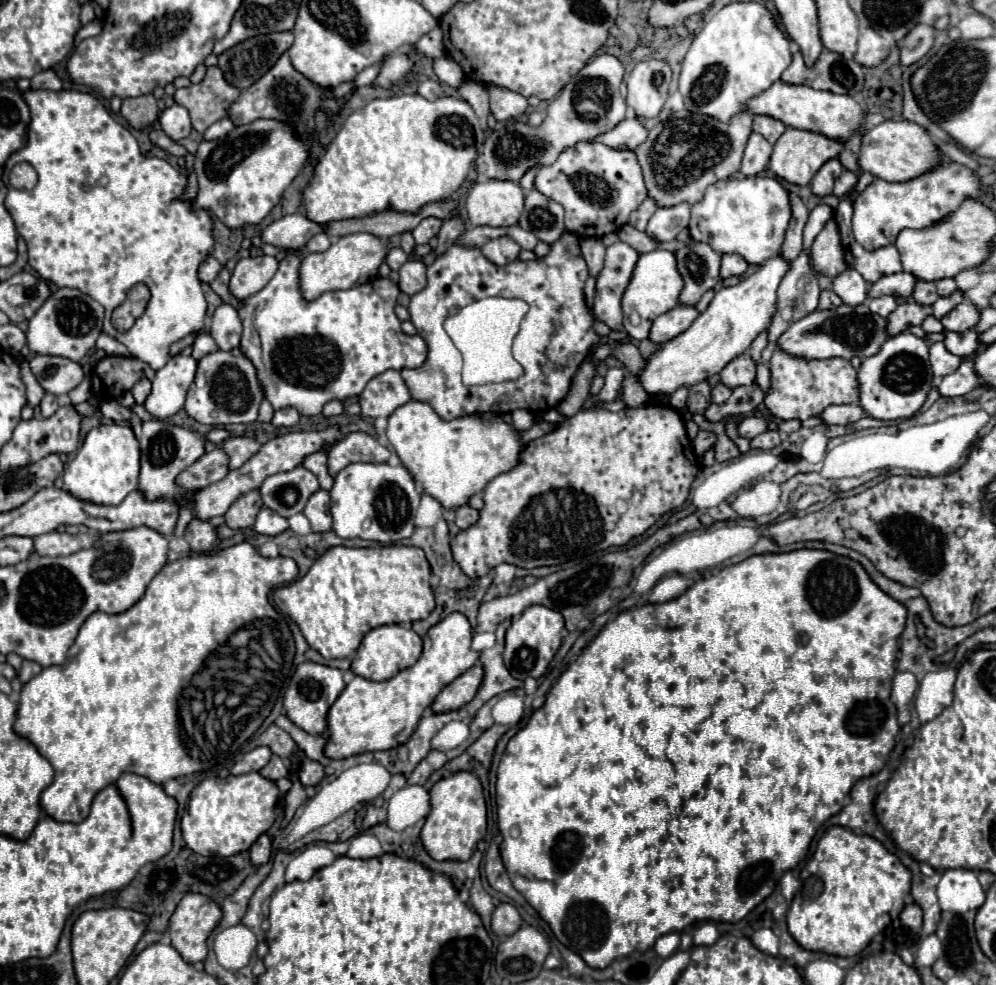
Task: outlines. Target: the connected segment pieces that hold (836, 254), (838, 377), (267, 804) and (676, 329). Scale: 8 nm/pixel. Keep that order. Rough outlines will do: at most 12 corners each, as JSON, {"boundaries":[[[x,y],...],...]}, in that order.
{"boundaries":[[[834,220],[812,244],[812,266],[830,278],[848,268]],[[776,350],[764,404],[808,420],[858,404],[856,368]],[[258,772],[206,778],[180,822],[200,856],[248,850],[274,824]],[[676,306],[652,322],[648,340],[676,338],[698,312]]]}

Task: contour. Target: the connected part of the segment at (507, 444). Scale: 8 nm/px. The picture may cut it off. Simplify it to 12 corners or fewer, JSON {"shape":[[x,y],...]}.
{"shape":[[414,400],[386,438],[424,492],[464,506],[522,448],[498,414]]}

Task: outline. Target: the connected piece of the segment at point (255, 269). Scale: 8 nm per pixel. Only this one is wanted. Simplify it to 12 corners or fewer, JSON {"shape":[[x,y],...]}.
{"shape":[[274,256],[244,258],[230,278],[238,300],[254,296],[276,274]]}

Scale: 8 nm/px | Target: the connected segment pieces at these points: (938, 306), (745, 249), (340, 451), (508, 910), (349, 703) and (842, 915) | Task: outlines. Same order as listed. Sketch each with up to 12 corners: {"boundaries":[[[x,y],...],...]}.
{"boundaries":[[[962,290],[932,304],[932,316],[942,320],[964,300]],[[750,176],[708,186],[690,236],[762,264],[782,248],[788,190]],[[352,432],[328,452],[334,478],[354,462],[388,462],[390,450]],[[512,904],[496,906],[492,932],[512,936],[522,926],[522,916]],[[454,612],[414,666],[354,676],[326,714],[324,756],[392,750],[478,662]],[[824,833],[786,916],[802,948],[856,956],[912,874],[876,838]]]}

